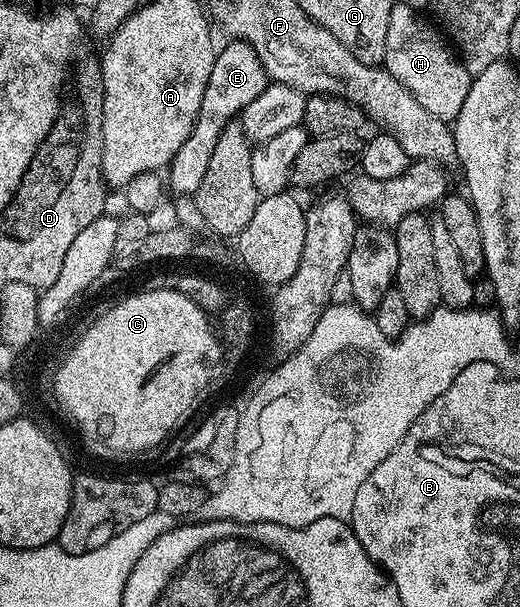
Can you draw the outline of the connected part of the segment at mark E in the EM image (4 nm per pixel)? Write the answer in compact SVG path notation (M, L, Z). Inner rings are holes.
M230 40L227 43L223 50L221 47L214 55L212 76L208 76L208 88L204 88L204 100L200 100L200 112L196 116L196 124L192 128L188 140L184 140L184 144L180 144L180 152L176 152L176 156L170 161L168 167L169 189L171 186L176 192L175 195L178 196L197 194L200 184L204 180L204 172L208 172L208 160L212 156L212 148L216 148L216 140L220 136L220 132L224 132L227 124L235 121L241 115L242 110L248 108L248 104L252 104L252 100L256 100L256 96L260 96L260 92L264 92L264 88L268 84L264 64L260 64L260 56L256 56L250 43L237 40Z

